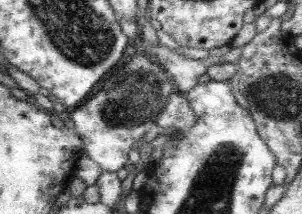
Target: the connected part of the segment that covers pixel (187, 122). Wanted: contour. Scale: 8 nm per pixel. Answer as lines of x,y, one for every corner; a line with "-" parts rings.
175,91
167,95
165,107
157,115
155,125
163,128
173,126
176,130
183,131
193,124
195,124
195,112
189,108
186,98

